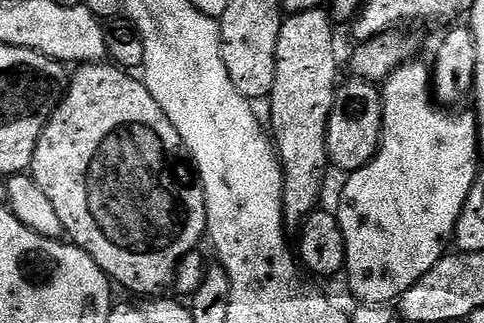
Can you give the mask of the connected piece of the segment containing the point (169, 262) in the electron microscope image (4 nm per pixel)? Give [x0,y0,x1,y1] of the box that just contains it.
[29,62,207,298]

